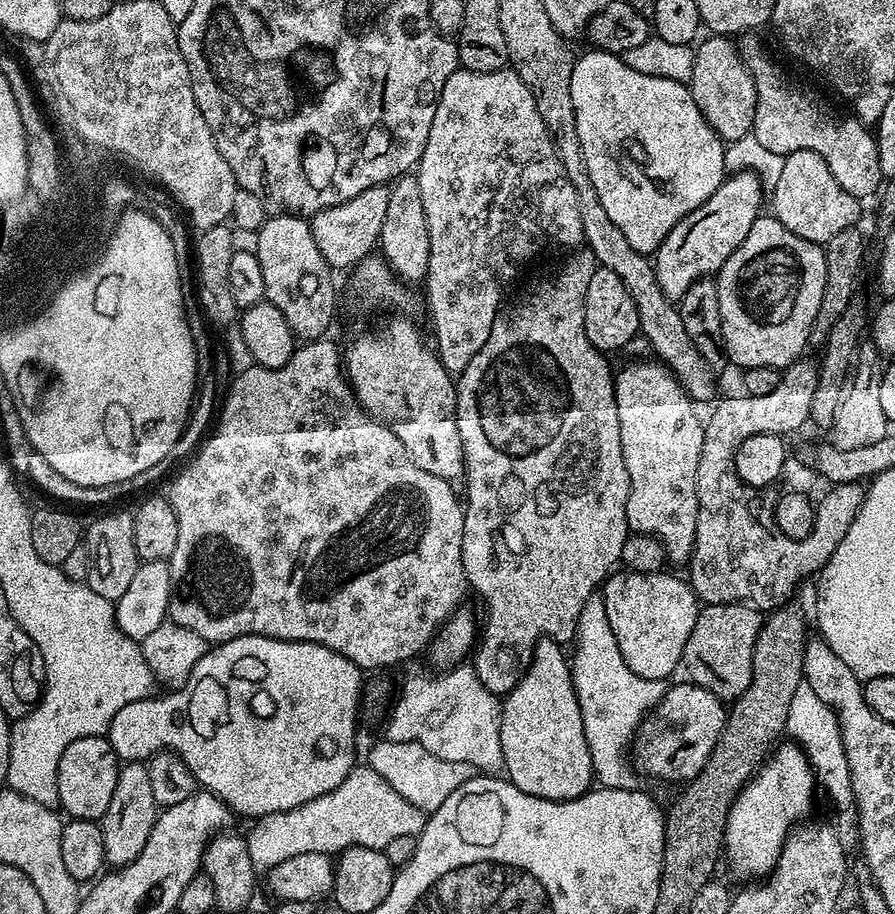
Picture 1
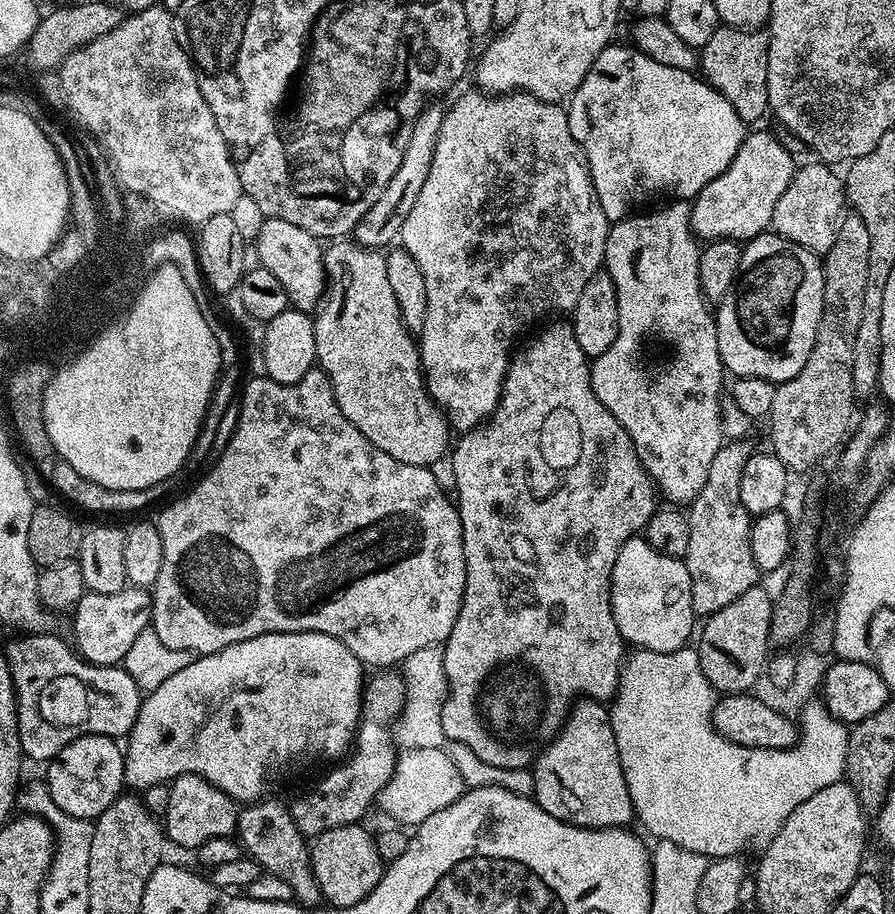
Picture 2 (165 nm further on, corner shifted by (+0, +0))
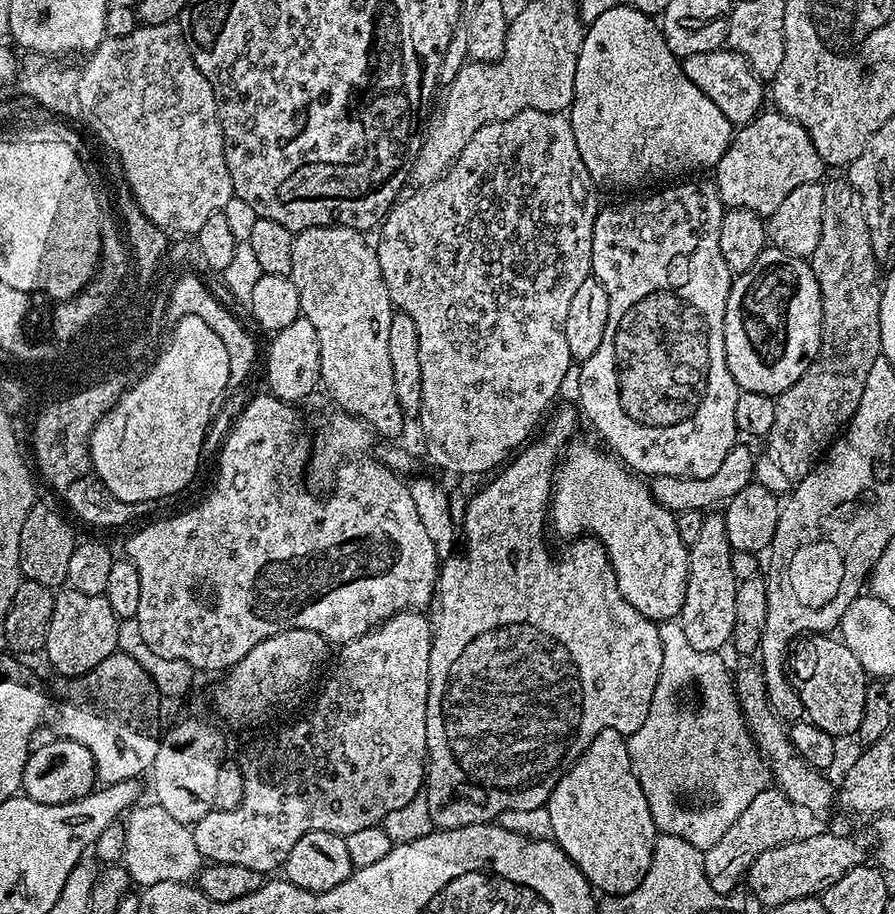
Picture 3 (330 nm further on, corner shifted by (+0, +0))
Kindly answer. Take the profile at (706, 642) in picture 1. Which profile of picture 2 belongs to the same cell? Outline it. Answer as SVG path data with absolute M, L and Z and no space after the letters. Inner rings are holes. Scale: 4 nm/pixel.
M757 586L746 590L746 594L734 598L734 602L730 602L730 606L722 606L722 610L718 610L713 616L707 617L703 621L704 629L699 629L698 640L700 636L700 644L695 645L696 653L700 659L702 666L702 674L706 674L706 678L710 682L710 686L715 688L720 694L744 694L756 684L756 679L760 675L765 675L766 665L770 660L770 641L768 634L770 632L770 622L772 621L772 601L773 593L767 592L764 586Z

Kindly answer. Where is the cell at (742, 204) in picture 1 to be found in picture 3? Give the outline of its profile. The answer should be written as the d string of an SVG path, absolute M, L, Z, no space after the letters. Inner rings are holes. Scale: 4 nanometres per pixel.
M764 110L755 120L735 129L726 154L715 166L714 183L725 209L749 208L767 218L782 206L786 194L798 186L823 181L824 172L826 165L814 150L810 134L782 113Z

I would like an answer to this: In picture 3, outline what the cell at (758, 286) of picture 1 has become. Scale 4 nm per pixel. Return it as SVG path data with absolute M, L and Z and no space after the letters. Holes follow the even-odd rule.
M768 246L765 247L762 254L758 254L758 262L754 262L754 266L750 266L750 270L739 273L732 281L732 289L730 290L730 298L726 302L726 318L724 319L724 349L726 350L726 366L730 370L730 374L734 378L734 382L745 392L757 392L758 394L766 394L770 397L777 397L781 392L787 390L790 386L794 386L794 382L798 382L798 378L802 378L802 374L806 374L806 370L810 366L810 362L818 354L820 349L820 335L822 334L822 298L818 290L818 282L814 278L814 270L811 263L805 257L791 256L782 250Z

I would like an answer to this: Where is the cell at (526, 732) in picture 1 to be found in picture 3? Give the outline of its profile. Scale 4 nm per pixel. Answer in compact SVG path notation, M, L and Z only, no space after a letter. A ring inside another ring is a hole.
M609 728L602 730L602 734L590 742L587 750L572 763L564 777L554 786L546 807L550 814L551 839L582 870L597 893L621 896L634 890L634 886L646 878L658 829L650 814L646 794L642 794L642 786L632 769L628 741L621 732Z

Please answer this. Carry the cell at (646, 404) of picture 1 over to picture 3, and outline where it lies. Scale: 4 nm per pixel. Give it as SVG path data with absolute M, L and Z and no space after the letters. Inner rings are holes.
M688 178L683 182L661 187L664 188L661 192L656 192L653 196L644 196L641 200L628 200L625 204L605 203L594 218L592 276L599 280L600 285L606 290L606 298L610 302L610 314L606 318L606 334L602 334L602 343L598 345L598 350L594 350L594 354L590 354L590 358L586 358L580 364L581 396L578 408L583 419L585 416L592 423L593 430L609 444L607 447L631 471L644 478L654 476L710 478L710 474L718 471L718 466L726 462L726 454L730 454L730 450L738 443L734 406L738 402L738 394L742 389L734 382L726 366L724 349L726 302L730 298L734 274L726 266L726 258L722 258L722 249L718 243L718 226L722 222L726 209L720 200L715 183L711 179L696 179L700 178Z

